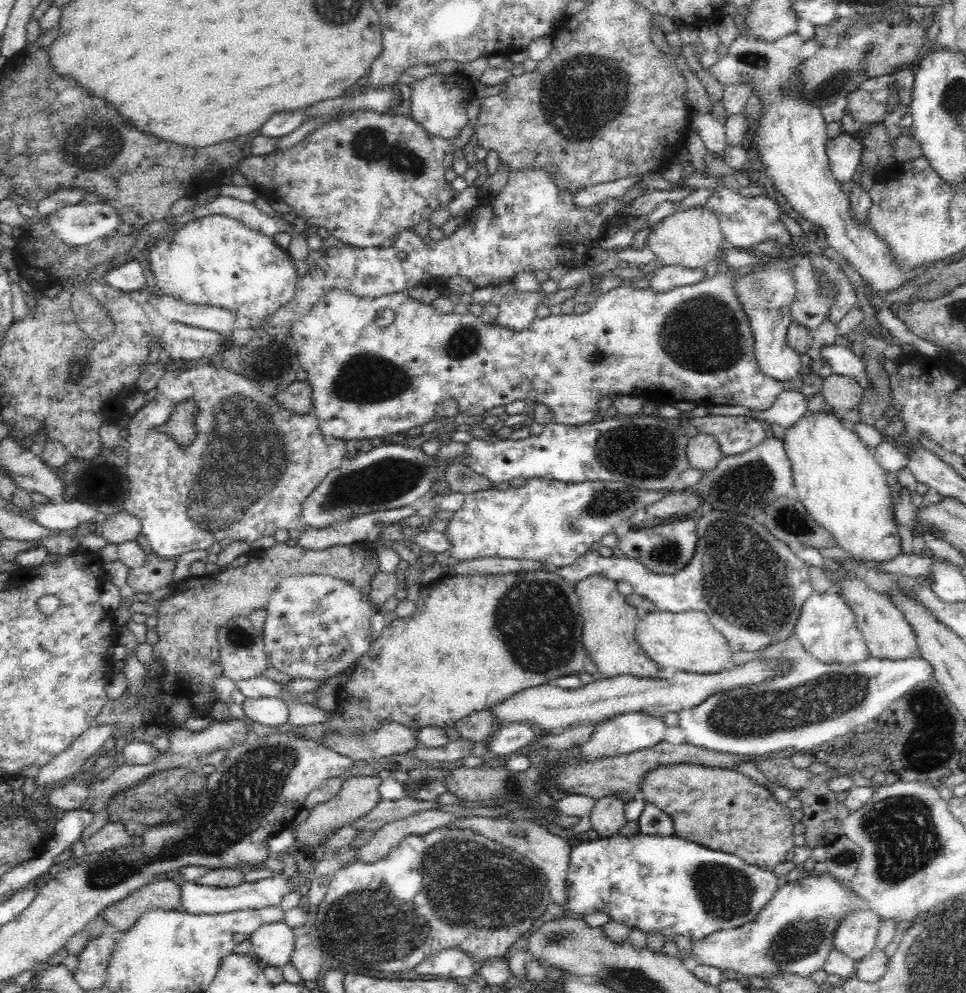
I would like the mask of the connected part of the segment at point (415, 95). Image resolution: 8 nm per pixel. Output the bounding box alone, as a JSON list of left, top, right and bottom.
[410,74,476,140]

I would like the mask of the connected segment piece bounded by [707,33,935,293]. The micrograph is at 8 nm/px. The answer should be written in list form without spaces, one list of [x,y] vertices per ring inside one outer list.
[[[798,33],[787,34],[774,42],[766,42],[754,40],[746,35],[738,35],[734,42],[729,46],[726,55],[721,55],[718,61],[710,66],[708,72],[718,80],[719,84],[727,87],[729,84],[750,83],[752,92],[756,91],[764,105],[762,110],[762,119],[760,120],[760,128],[756,130],[754,143],[758,147],[758,152],[762,163],[766,167],[765,172],[771,179],[774,187],[777,187],[780,193],[778,194],[783,201],[783,204],[788,209],[796,210],[804,220],[808,220],[818,226],[828,241],[828,245],[850,262],[862,276],[867,284],[870,284],[875,292],[888,293],[892,290],[902,290],[904,284],[912,284],[912,280],[925,272],[935,272],[932,264],[922,265],[915,269],[900,271],[900,265],[896,263],[895,257],[892,255],[891,249],[886,245],[884,240],[881,240],[876,231],[872,229],[869,221],[858,223],[852,215],[850,209],[849,195],[842,192],[841,184],[836,181],[830,169],[830,161],[826,155],[827,138],[826,127],[828,120],[820,113],[818,107],[814,104],[808,104],[802,99],[802,94],[795,88],[795,72],[797,66],[804,60],[797,58],[796,55],[800,51],[806,41]]]

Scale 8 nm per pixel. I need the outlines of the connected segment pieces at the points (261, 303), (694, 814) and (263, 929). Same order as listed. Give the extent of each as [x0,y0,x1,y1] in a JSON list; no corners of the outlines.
[[149,214,297,326],[639,763,795,872],[250,920,295,967]]

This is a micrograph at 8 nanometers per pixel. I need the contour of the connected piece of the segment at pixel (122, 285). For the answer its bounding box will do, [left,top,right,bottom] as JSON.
[103,258,146,293]

